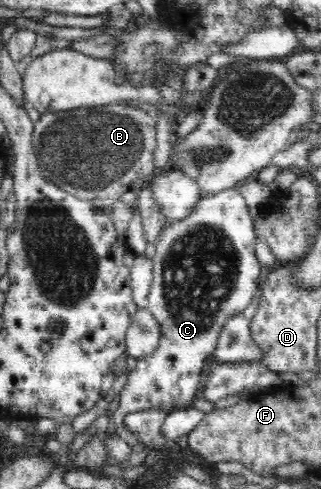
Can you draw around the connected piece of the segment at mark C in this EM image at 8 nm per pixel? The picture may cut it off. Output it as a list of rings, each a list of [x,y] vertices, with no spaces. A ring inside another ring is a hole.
[[[237,188],[205,195],[197,202],[195,210],[178,221],[169,222],[158,236],[153,261],[153,282],[148,298],[149,312],[161,327],[158,347],[147,356],[137,359],[136,367],[127,372],[128,380],[121,390],[119,408],[111,414],[110,431],[131,448],[139,444],[139,438],[127,429],[125,417],[133,412],[150,409],[164,410],[168,414],[177,410],[189,410],[193,400],[201,397],[203,375],[218,343],[219,333],[225,321],[235,313],[247,308],[264,272],[257,260],[254,218],[247,211],[247,203]]]

